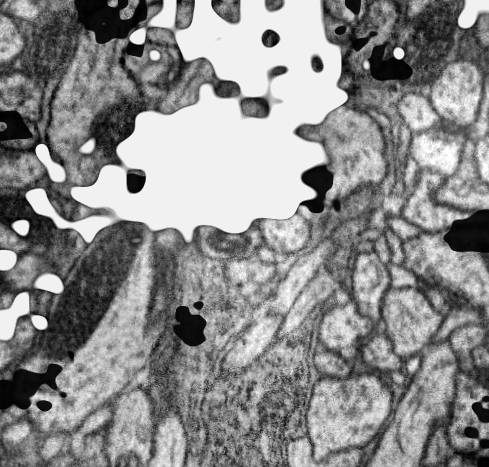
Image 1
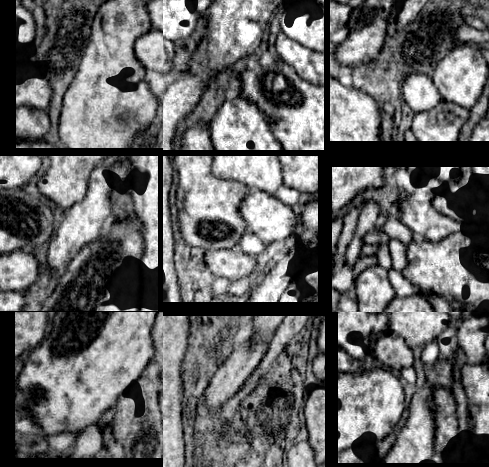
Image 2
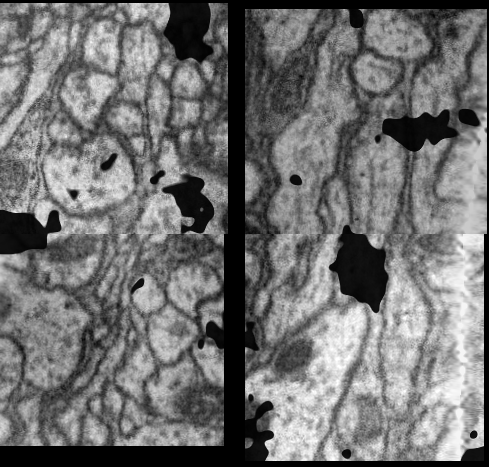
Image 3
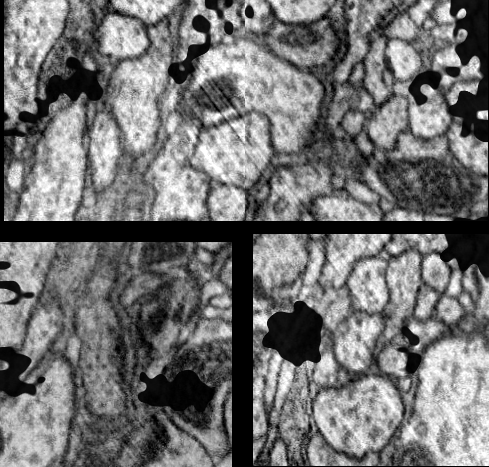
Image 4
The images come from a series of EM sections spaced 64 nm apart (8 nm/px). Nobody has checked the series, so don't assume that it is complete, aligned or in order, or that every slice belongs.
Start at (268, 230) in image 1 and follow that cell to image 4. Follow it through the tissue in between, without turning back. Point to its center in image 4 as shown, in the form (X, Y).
(229, 207)

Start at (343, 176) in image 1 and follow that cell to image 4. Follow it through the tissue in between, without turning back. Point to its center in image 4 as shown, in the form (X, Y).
(229, 80)

